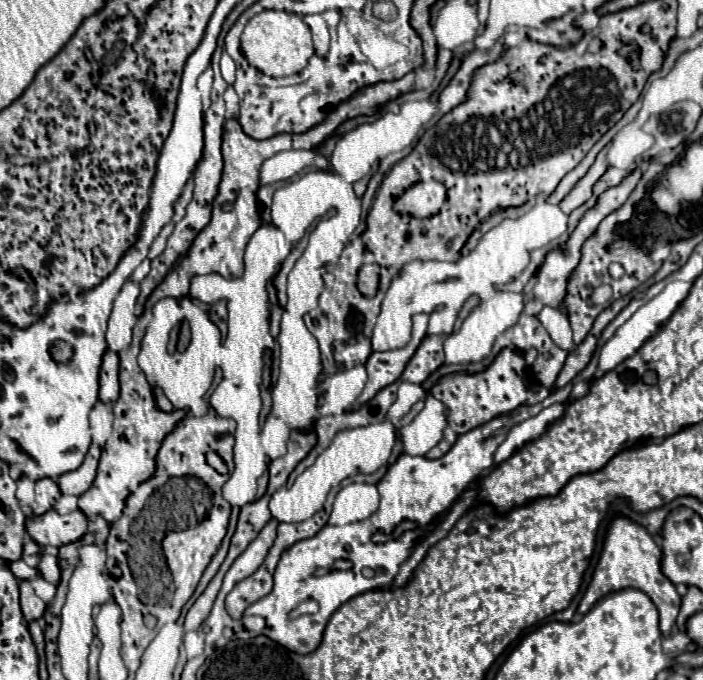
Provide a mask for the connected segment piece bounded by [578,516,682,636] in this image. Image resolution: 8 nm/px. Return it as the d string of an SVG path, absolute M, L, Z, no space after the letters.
M618 516L606 534L602 556L592 574L592 582L578 606L578 612L586 614L598 600L602 600L604 596L612 592L624 590L624 588L636 588L650 596L650 600L656 604L660 612L660 630L664 636L670 636L672 626L676 624L676 618L680 612L682 598L676 592L674 584L662 572L662 550L656 546L656 542L652 540L652 536L646 532L644 526L634 524L624 516Z

